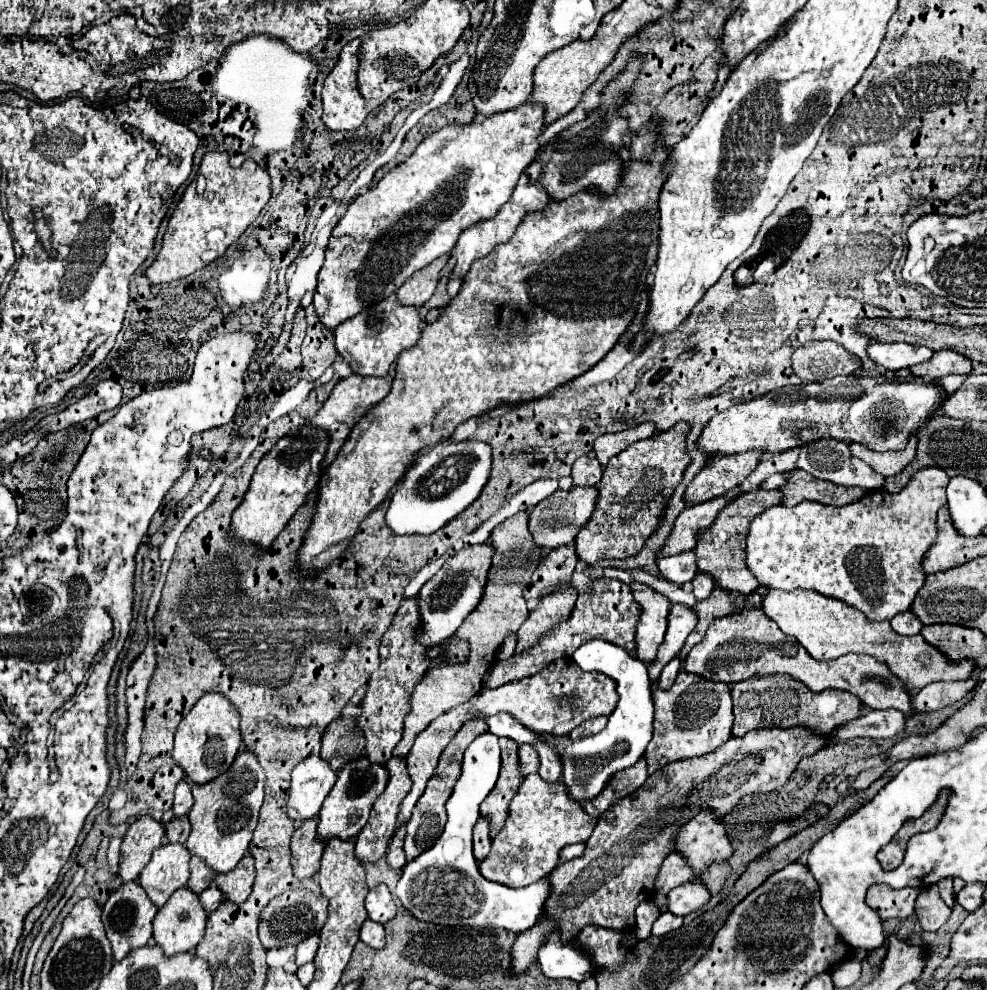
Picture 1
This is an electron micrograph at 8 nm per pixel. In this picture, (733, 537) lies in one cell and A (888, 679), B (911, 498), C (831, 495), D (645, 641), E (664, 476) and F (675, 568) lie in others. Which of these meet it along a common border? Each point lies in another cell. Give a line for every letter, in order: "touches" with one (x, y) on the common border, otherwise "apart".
A: touches (740, 592)
B: touches (745, 542)
C: touches (781, 496)
D: apart
E: apart
F: touches (695, 561)

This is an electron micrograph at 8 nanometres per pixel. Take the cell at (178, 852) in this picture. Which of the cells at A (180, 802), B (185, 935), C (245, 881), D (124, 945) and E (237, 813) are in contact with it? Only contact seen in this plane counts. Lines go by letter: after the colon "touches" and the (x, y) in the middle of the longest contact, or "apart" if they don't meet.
A: apart
B: touches (171, 895)
C: apart
D: touches (147, 895)
E: touches (187, 850)

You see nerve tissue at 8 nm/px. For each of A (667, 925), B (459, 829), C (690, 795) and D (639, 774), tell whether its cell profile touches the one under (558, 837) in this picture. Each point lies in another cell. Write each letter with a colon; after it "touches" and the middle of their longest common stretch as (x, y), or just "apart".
A: apart
B: touches (503, 883)
C: touches (592, 831)
D: touches (585, 811)

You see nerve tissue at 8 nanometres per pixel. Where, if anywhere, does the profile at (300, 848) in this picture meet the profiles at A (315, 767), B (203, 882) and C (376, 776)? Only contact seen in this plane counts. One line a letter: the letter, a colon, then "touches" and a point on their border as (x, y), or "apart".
A: touches (305, 819)
B: apart
C: touches (315, 833)

